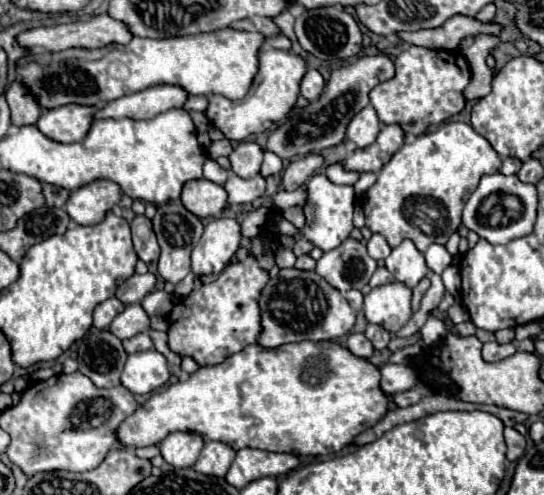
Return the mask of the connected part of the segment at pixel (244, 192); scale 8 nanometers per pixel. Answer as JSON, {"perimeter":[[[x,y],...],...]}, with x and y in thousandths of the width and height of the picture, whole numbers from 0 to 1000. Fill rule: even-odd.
{"perimeter":[[[423,349],[419,366],[412,370],[412,382],[419,390],[419,414],[445,414],[463,410],[467,402],[482,398],[489,386],[489,362],[471,354],[460,362],[441,362],[430,349]]]}

